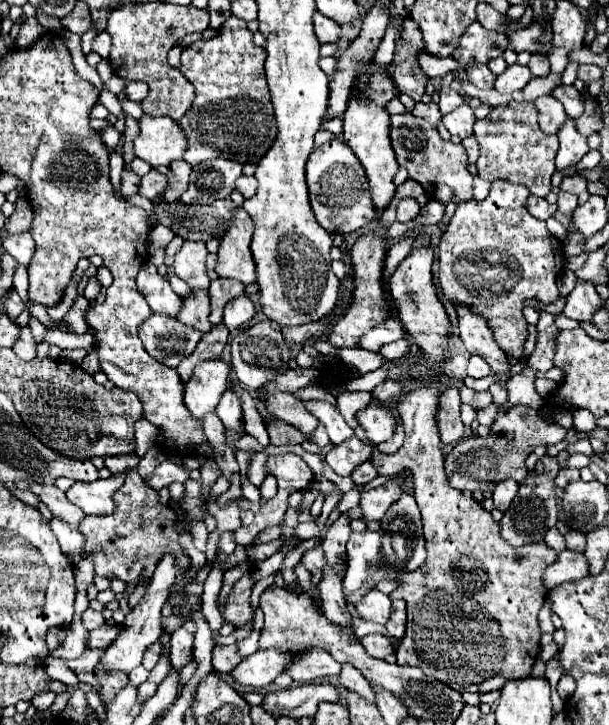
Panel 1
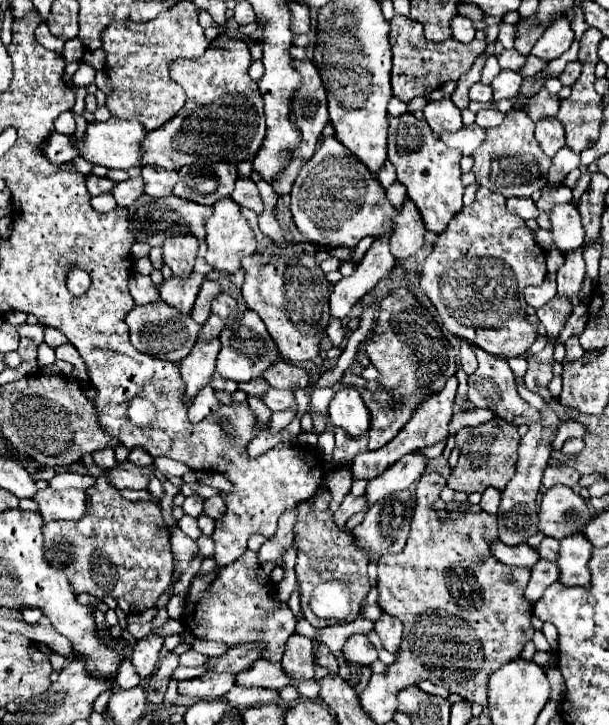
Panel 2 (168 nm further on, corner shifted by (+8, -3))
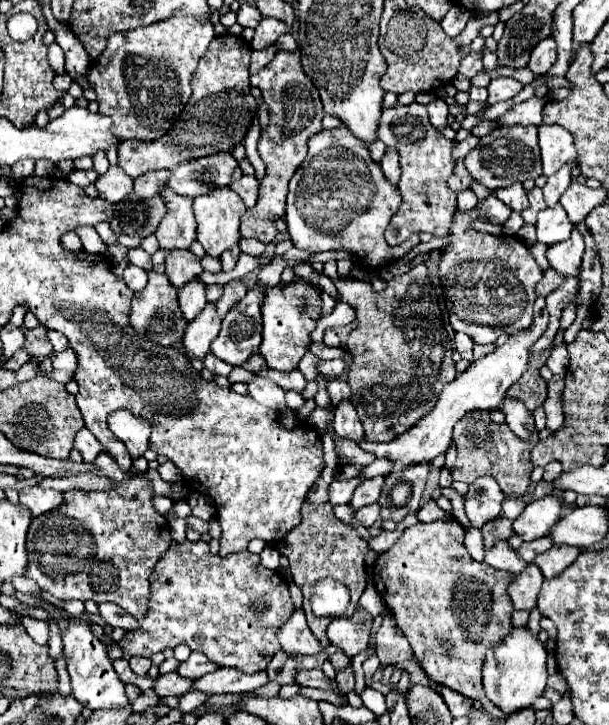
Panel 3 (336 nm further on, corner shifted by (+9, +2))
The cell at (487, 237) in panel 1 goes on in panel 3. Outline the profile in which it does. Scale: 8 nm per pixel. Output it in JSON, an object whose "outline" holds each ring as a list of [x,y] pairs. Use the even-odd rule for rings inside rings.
{"outline":[[[491,194],[471,212],[457,212],[449,246],[445,246],[439,264],[449,322],[453,330],[469,334],[475,344],[493,344],[501,334],[527,330],[533,322],[535,284],[543,278],[543,270],[521,240],[491,236],[469,228],[473,220],[483,220],[485,214],[493,224],[503,224],[511,210]]]}

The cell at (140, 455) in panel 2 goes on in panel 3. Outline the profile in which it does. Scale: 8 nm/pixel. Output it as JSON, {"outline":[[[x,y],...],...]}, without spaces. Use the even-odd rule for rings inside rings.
{"outline":[[[123,408],[123,410],[115,410],[109,416],[107,424],[109,424],[109,430],[127,446],[129,452],[139,452],[135,458],[139,458],[141,452],[149,448],[151,428],[145,418],[139,418]]]}

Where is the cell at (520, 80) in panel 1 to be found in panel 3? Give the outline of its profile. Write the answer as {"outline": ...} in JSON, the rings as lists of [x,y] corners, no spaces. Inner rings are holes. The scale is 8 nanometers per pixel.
{"outline":[[[495,78],[487,86],[487,90],[489,90],[487,104],[491,106],[491,104],[503,102],[503,100],[511,100],[513,96],[519,94],[521,88],[523,88],[523,84],[519,80],[515,80],[515,78]]]}

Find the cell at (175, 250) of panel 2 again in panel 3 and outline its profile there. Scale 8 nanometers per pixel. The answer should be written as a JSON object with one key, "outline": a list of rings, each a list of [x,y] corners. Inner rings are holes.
{"outline":[[[165,184],[159,190],[159,196],[165,200],[167,214],[163,216],[161,224],[155,230],[155,236],[159,240],[161,250],[173,250],[173,248],[189,248],[195,240],[195,216],[193,206],[187,196],[177,196],[169,184]]]}

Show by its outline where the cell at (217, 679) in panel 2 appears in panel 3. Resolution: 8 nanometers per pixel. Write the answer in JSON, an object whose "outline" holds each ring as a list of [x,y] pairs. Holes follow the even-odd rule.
{"outline":[[[169,672],[165,676],[159,676],[153,684],[153,690],[159,698],[167,698],[167,696],[183,696],[191,690],[191,684],[193,680],[187,680],[187,678],[181,678],[177,676],[175,672]]]}

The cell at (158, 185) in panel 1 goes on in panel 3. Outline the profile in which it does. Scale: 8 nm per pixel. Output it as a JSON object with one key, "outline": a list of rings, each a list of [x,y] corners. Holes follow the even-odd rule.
{"outline":[[[111,166],[103,176],[97,178],[95,188],[99,192],[99,198],[117,204],[133,192],[133,180],[119,166]]]}

